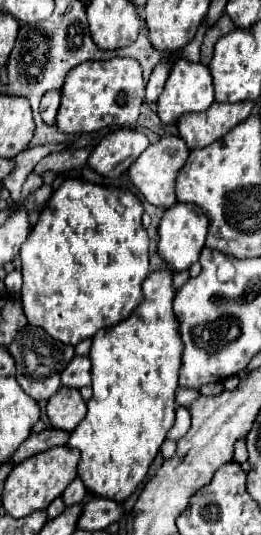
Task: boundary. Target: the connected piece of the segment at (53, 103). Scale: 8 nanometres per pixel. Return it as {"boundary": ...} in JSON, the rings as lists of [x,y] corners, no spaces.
{"boundary":[[[51,90],[51,92],[43,94],[39,110],[41,110],[41,118],[47,124],[55,124],[55,116],[57,116],[57,110],[59,110],[59,100],[61,100],[61,90]]]}

